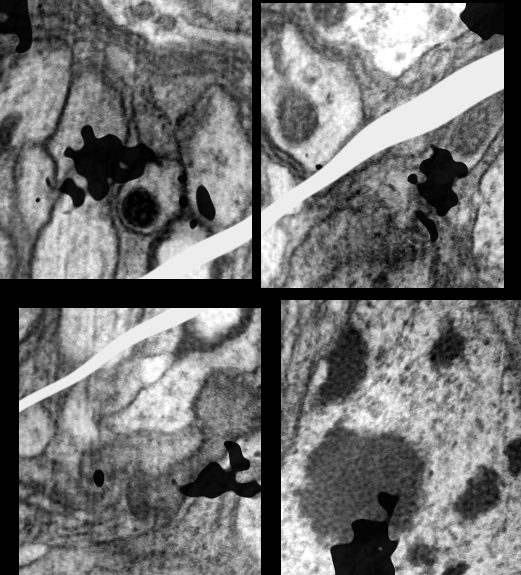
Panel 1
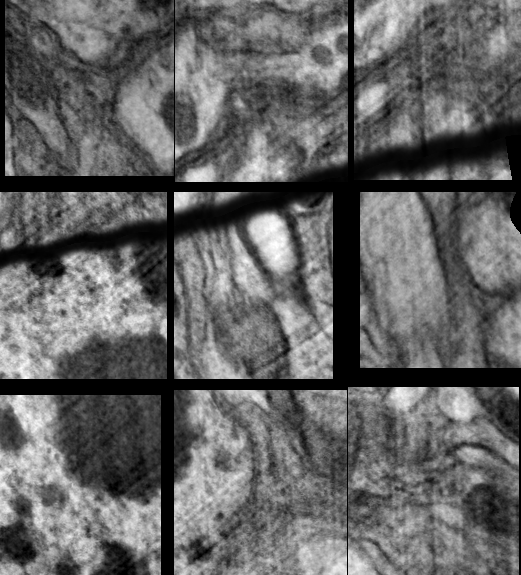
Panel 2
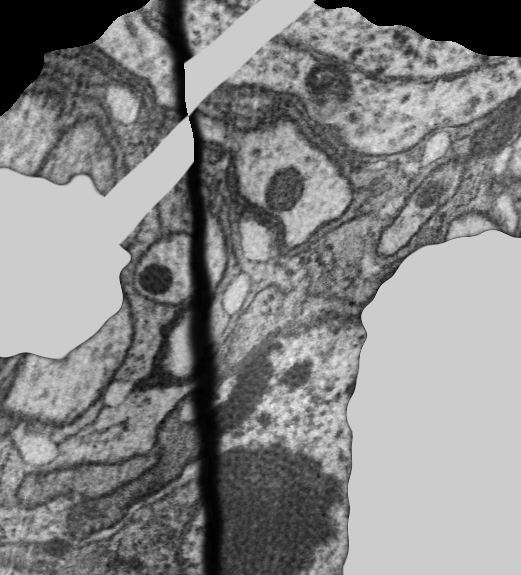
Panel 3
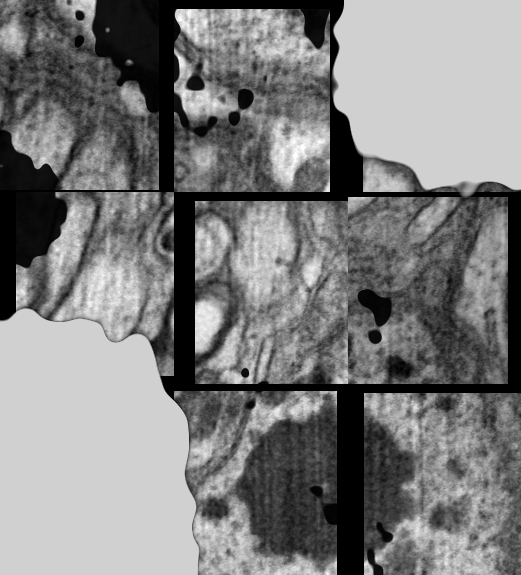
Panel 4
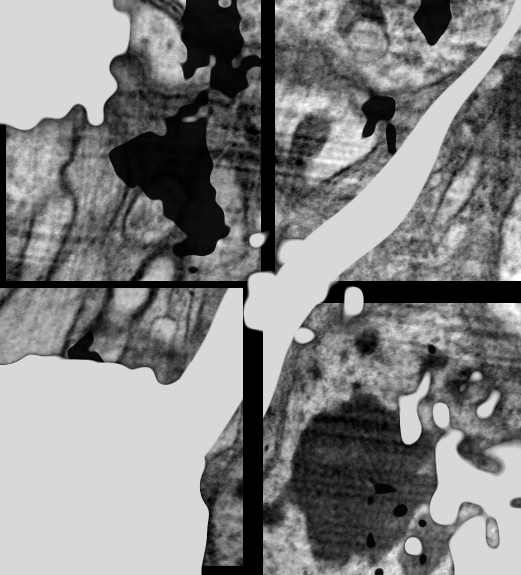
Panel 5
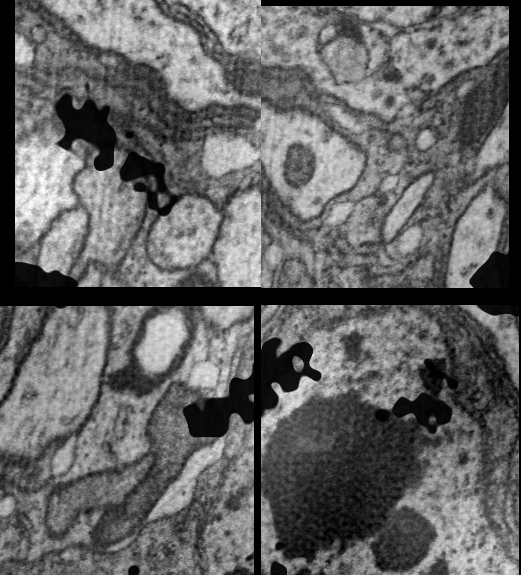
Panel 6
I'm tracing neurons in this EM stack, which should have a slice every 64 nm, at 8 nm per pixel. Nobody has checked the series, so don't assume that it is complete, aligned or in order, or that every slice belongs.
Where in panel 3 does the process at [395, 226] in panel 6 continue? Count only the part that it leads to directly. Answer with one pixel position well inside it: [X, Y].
[441, 186]

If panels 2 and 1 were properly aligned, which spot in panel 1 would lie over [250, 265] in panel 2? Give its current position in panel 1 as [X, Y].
[236, 347]

